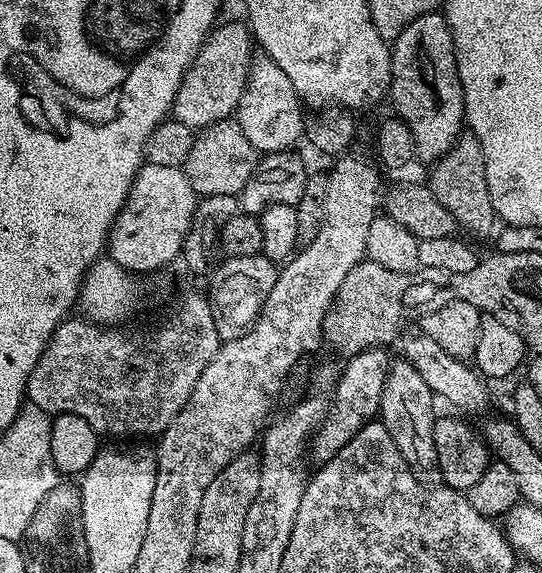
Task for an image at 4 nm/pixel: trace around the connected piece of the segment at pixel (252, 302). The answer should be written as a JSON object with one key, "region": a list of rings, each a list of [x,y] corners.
{"region":[[[264,255],[250,257],[232,257],[222,260],[218,269],[213,269],[214,277],[210,280],[208,299],[214,325],[218,331],[219,341],[240,338],[254,327],[258,315],[262,313],[264,302],[268,302],[268,294],[272,294],[272,286],[276,286],[279,269]]]}

